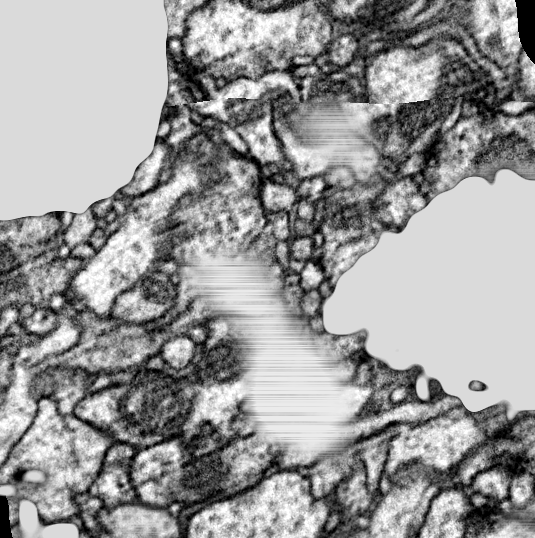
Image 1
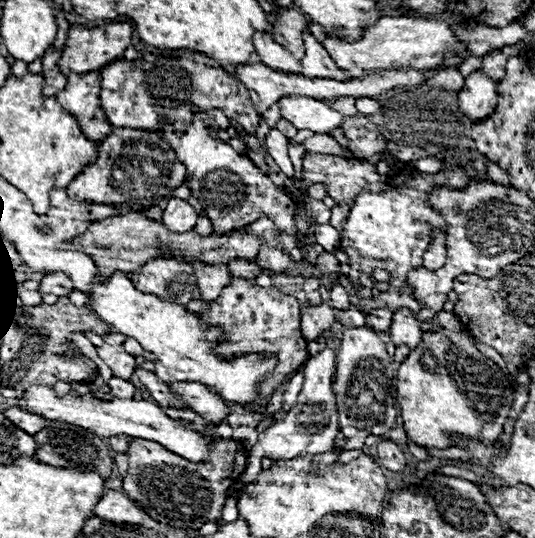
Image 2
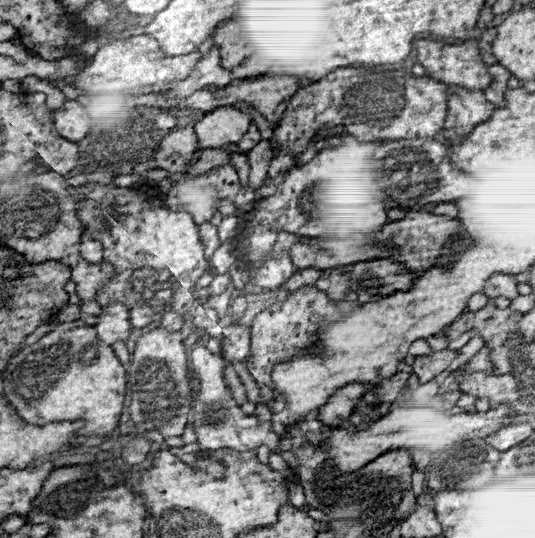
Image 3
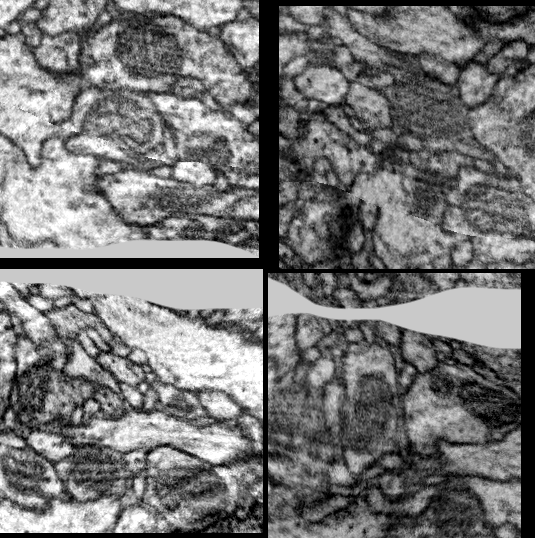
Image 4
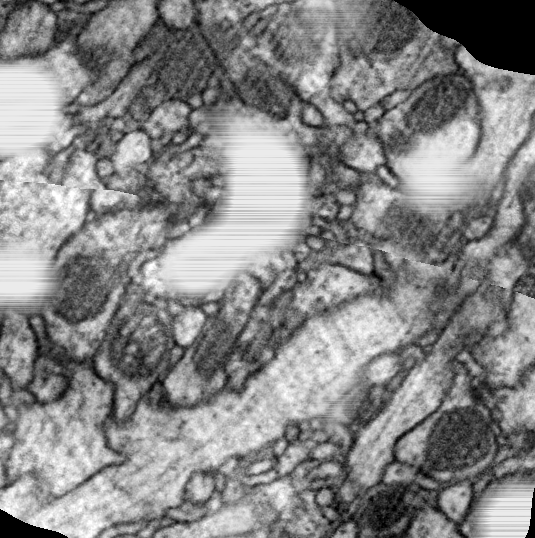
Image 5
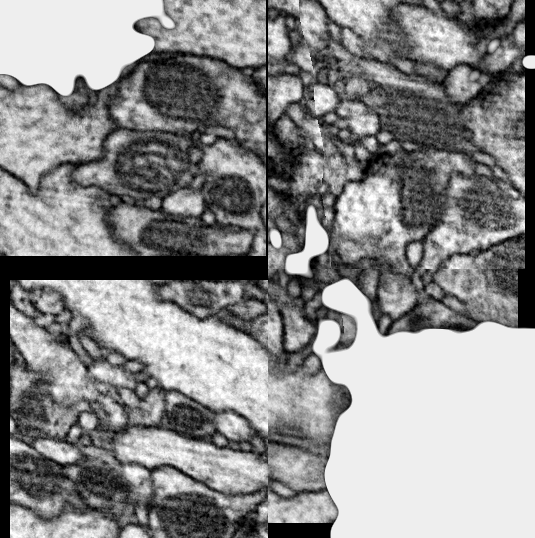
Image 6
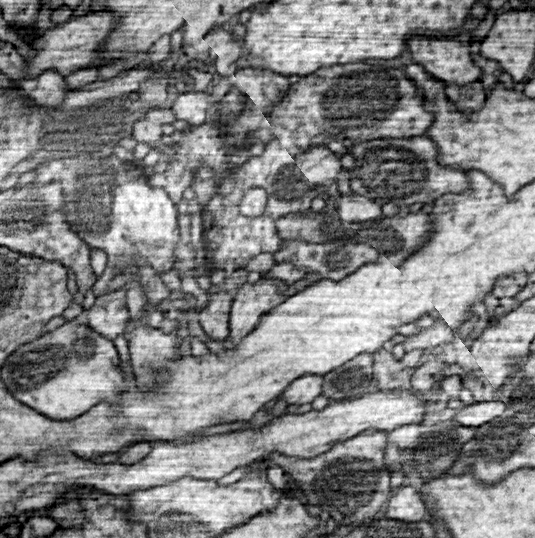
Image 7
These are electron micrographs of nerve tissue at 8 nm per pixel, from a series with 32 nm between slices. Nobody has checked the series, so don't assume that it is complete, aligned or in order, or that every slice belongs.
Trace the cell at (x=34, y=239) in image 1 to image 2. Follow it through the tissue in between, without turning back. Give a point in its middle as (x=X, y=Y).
(x=33, y=354)

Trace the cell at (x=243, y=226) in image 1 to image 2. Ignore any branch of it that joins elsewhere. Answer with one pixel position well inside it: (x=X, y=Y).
(x=252, y=322)

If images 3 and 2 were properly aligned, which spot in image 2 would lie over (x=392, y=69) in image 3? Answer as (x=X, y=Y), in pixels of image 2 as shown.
(x=154, y=52)

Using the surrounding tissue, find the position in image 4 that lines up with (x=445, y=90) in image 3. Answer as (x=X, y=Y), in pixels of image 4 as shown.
(x=79, y=36)

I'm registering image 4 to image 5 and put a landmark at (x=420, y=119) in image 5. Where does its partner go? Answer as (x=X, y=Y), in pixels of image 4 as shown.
(x=474, y=394)

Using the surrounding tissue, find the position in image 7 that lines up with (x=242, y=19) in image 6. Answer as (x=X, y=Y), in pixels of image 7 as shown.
(x=301, y=26)

